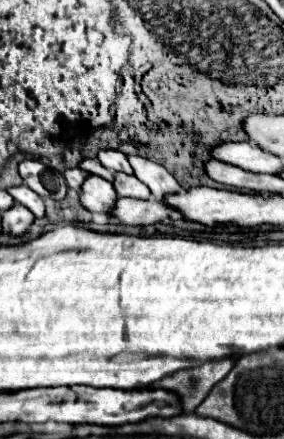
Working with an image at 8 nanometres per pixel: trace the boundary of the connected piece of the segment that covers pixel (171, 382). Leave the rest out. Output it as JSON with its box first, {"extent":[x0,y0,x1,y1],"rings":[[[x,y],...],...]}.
{"extent":[146,356,234,412],"rings":[[[228,356],[224,360],[210,360],[200,364],[198,368],[178,370],[172,376],[164,376],[156,384],[146,388],[164,388],[180,398],[182,412],[194,412],[198,404],[208,396],[210,388],[222,380],[234,368],[234,358]]]}

